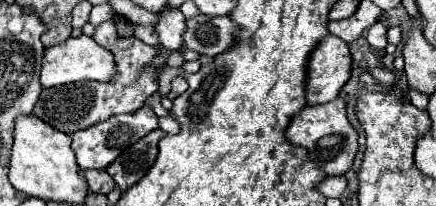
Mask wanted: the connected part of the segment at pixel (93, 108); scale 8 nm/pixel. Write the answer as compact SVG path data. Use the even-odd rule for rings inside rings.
M109 20L97 26L93 40L99 42L103 48L107 48L113 54L117 76L109 82L81 82L81 84L73 82L67 86L55 86L55 88L43 90L37 104L35 104L35 110L33 110L33 114L37 118L41 118L43 122L51 124L53 128L57 128L65 134L73 134L77 130L89 128L89 126L103 122L115 114L135 112L157 90L157 84L159 84L155 80L157 70L151 64L155 60L155 56L159 54L159 50L155 46L141 42L137 36L117 38L115 26Z

